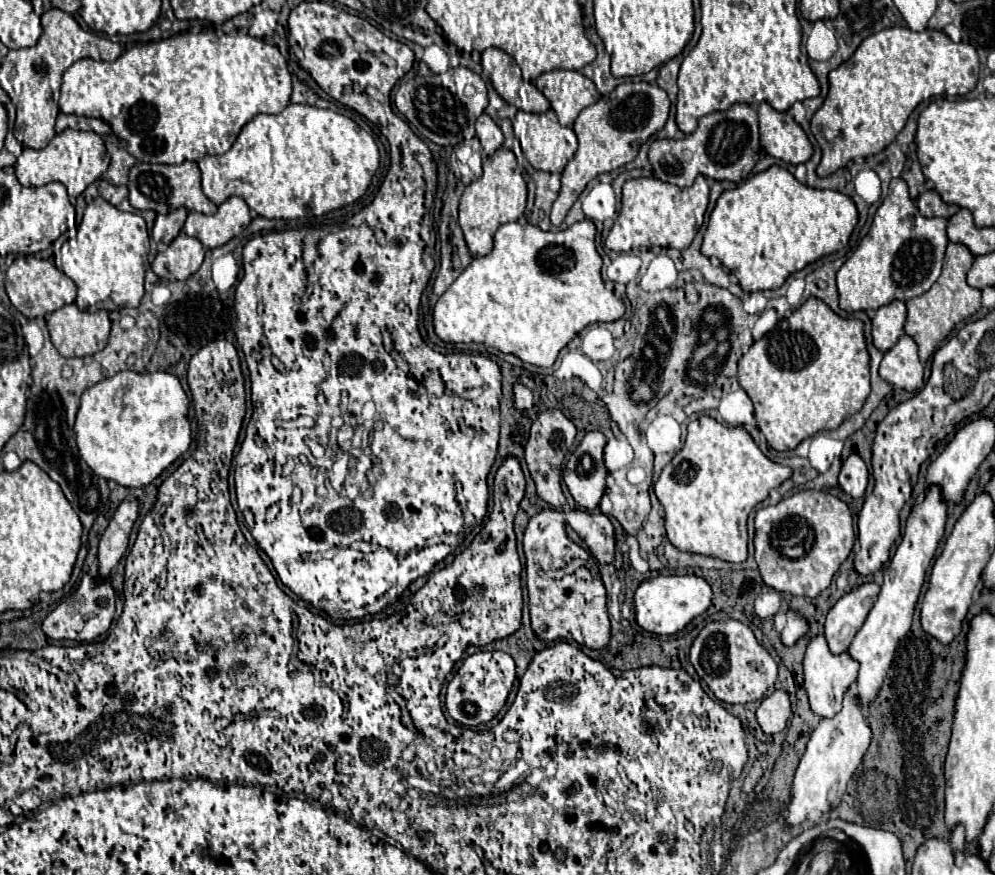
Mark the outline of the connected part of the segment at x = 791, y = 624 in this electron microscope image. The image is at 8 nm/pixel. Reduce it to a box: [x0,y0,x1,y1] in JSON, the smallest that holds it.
[779,609,809,647]

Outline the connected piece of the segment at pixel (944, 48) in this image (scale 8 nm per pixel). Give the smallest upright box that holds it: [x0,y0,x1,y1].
[811,27,977,177]

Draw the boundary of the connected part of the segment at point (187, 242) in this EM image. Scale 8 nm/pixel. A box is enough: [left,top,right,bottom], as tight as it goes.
[151,233,205,281]

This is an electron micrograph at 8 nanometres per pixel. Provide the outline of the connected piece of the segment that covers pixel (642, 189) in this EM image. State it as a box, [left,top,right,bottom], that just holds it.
[605,175,709,251]

